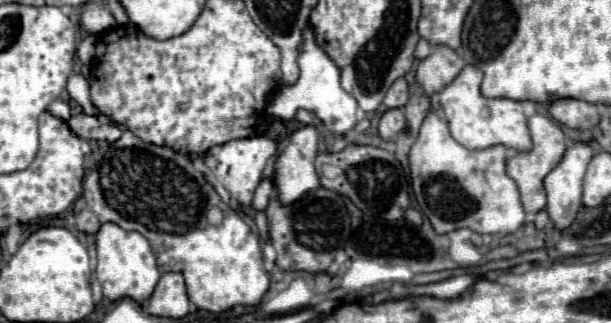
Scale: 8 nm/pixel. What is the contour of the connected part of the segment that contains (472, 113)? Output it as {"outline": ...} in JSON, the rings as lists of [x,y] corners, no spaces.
{"outline":[[[465,66],[461,74],[439,92],[439,102],[449,122],[451,136],[471,150],[481,150],[489,146],[509,146],[517,152],[531,150],[531,136],[527,128],[527,118],[523,114],[523,104],[515,100],[487,100],[481,96],[479,86],[483,80],[483,72],[475,66]]]}

